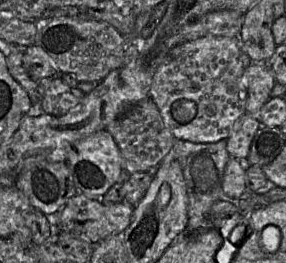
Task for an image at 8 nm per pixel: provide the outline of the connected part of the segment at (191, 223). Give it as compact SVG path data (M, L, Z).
M176 140L173 153L181 165L188 196L188 224L186 235L196 234L214 228L211 208L219 200L225 200L222 183L227 163L231 159L227 148L227 140L216 143L193 143Z

